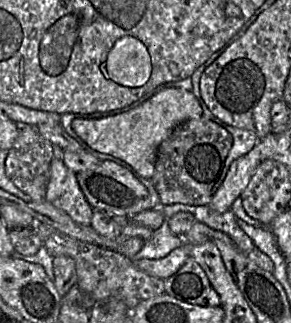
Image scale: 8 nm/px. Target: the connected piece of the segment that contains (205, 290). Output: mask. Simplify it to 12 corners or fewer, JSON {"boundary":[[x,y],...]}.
{"boundary":[[191,256],[164,280],[164,293],[202,307],[221,305]]}

